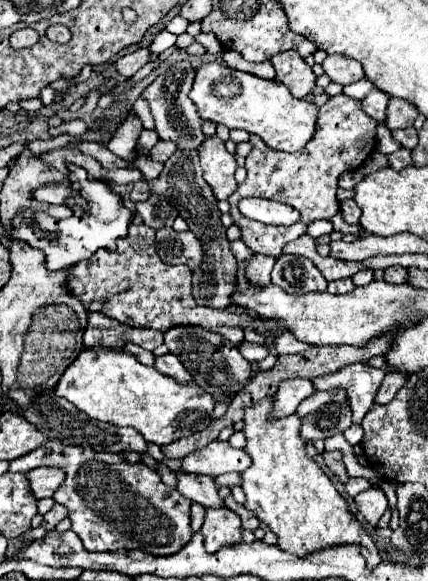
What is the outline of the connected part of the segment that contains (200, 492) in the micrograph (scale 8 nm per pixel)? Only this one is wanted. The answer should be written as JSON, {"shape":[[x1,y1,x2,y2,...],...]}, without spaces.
{"shape":[[190,473,178,475,178,491,186,499,200,503,202,507,212,507,212,509,224,507,224,501,218,495,218,487,214,479,208,475,190,475]]}

